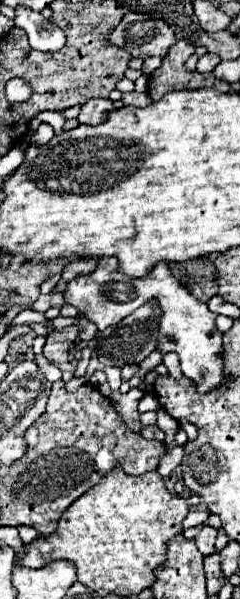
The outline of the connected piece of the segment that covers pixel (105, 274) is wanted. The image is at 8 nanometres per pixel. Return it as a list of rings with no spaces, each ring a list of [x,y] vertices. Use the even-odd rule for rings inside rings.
[[[106,257],[98,261],[96,269],[90,275],[78,275],[72,281],[68,281],[64,297],[66,303],[74,305],[82,317],[86,317],[98,327],[98,331],[104,331],[106,327],[120,323],[142,303],[156,297],[162,309],[158,351],[176,351],[180,357],[182,373],[198,383],[200,393],[208,393],[224,383],[224,365],[220,359],[222,333],[214,325],[216,313],[212,313],[206,303],[200,303],[178,279],[174,279],[166,263],[158,263],[142,279],[132,279],[128,275],[118,273],[118,261],[114,257]]]

